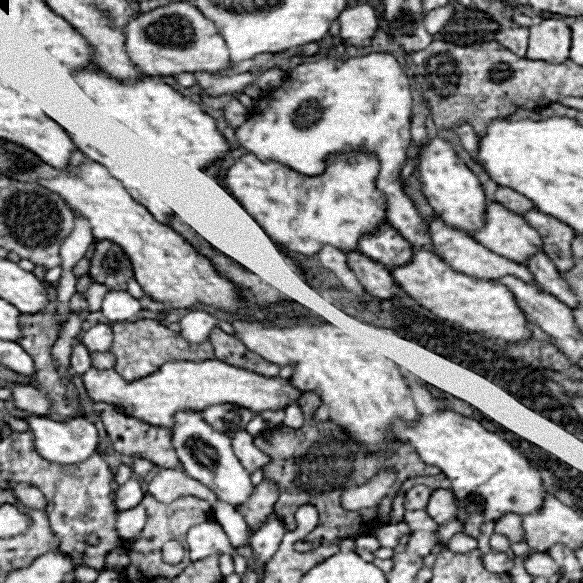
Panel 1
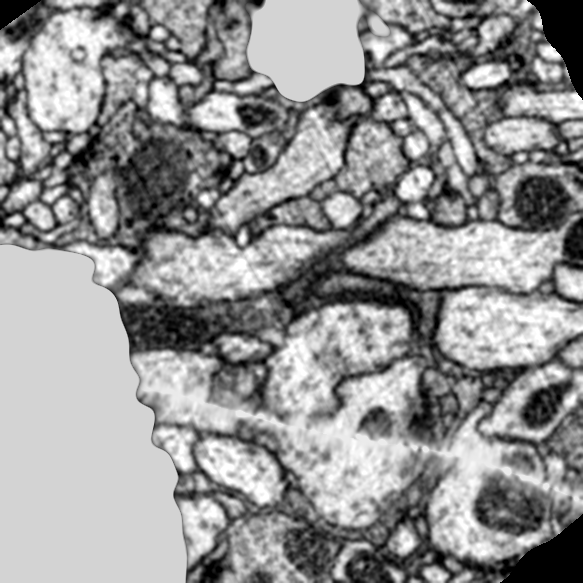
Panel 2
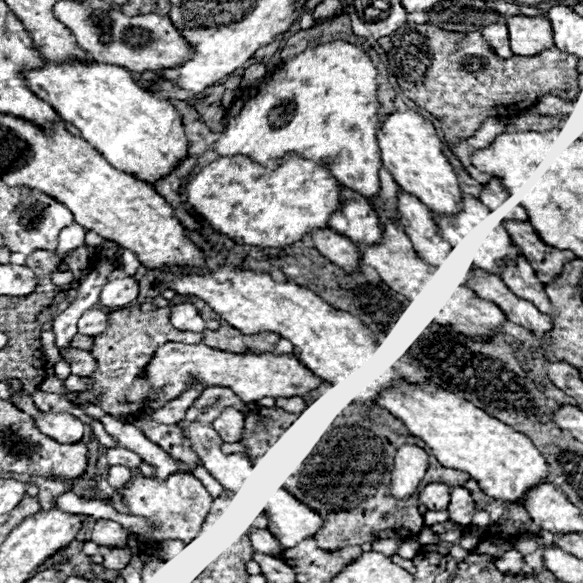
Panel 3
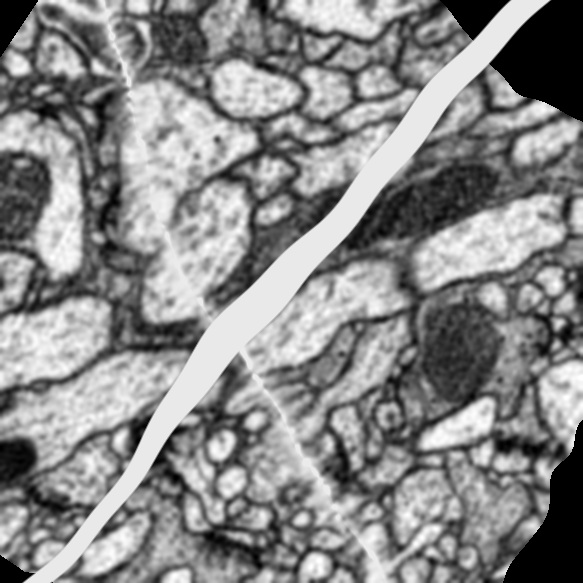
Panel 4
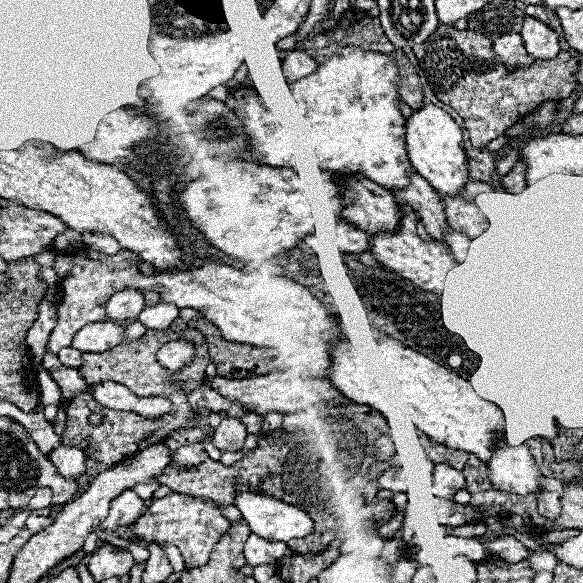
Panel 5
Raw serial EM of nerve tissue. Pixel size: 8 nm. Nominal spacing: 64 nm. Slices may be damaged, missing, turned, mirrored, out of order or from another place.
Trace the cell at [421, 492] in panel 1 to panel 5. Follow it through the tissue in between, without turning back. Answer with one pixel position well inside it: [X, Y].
[399, 480]

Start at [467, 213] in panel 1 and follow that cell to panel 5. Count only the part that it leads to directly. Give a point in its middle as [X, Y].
[433, 140]

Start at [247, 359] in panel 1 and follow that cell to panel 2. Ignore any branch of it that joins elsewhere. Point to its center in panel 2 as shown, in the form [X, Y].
[294, 212]

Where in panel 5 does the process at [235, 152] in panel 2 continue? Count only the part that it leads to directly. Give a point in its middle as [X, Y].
[229, 438]

